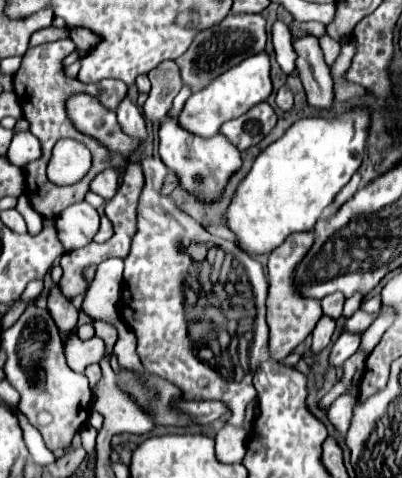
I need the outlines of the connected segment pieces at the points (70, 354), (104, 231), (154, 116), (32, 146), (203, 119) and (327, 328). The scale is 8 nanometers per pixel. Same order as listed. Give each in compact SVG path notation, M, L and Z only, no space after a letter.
M72 331L64 341L64 351L66 351L66 359L68 359L70 369L82 373L86 365L100 363L100 359L104 357L104 341L98 339L98 337L82 341Z
M102 215L100 217L100 229L98 229L94 241L108 241L110 237L112 237L112 223L110 223L110 219L106 215Z
M162 61L148 73L148 77L152 89L148 93L146 103L142 105L142 111L150 123L160 123L166 117L172 99L182 89L182 81L178 77L178 67L174 65L174 61Z
M16 131L8 149L8 159L16 165L24 165L42 157L40 141L30 131Z
M262 51L258 55L244 59L236 67L232 67L230 71L222 73L222 77L214 79L206 89L190 95L188 101L184 103L182 113L178 115L178 125L192 135L200 135L204 139L212 137L218 133L218 129L224 121L230 121L230 119L244 115L250 107L266 101L270 93L272 93L270 59L268 59L268 53Z
M322 317L320 321L318 321L318 325L316 325L316 329L312 331L312 355L318 355L328 343L330 343L330 337L332 337L332 333L334 333L334 329L336 329L336 323L330 319L330 317Z

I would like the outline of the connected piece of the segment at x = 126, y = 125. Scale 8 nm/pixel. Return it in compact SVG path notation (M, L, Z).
M128 95L118 103L116 115L118 115L118 123L122 125L122 129L126 133L130 133L132 137L138 137L140 141L146 139L146 121L144 121L138 105L132 103Z

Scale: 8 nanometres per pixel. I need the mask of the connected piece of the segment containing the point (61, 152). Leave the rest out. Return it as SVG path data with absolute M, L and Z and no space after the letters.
M62 139L54 145L50 159L50 181L58 185L72 185L80 181L90 169L90 151L70 139Z

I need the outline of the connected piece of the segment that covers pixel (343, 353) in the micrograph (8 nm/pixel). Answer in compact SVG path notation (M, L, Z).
M352 333L340 335L338 341L332 345L328 365L334 369L340 369L344 365L344 361L358 351L358 345L360 345L360 335L352 335Z

